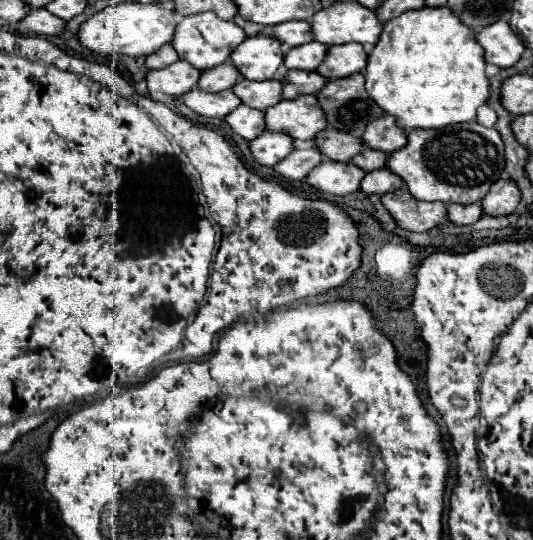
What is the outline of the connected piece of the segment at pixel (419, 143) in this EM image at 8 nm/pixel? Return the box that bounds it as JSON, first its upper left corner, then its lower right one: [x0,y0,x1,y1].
[386,121,504,203]

